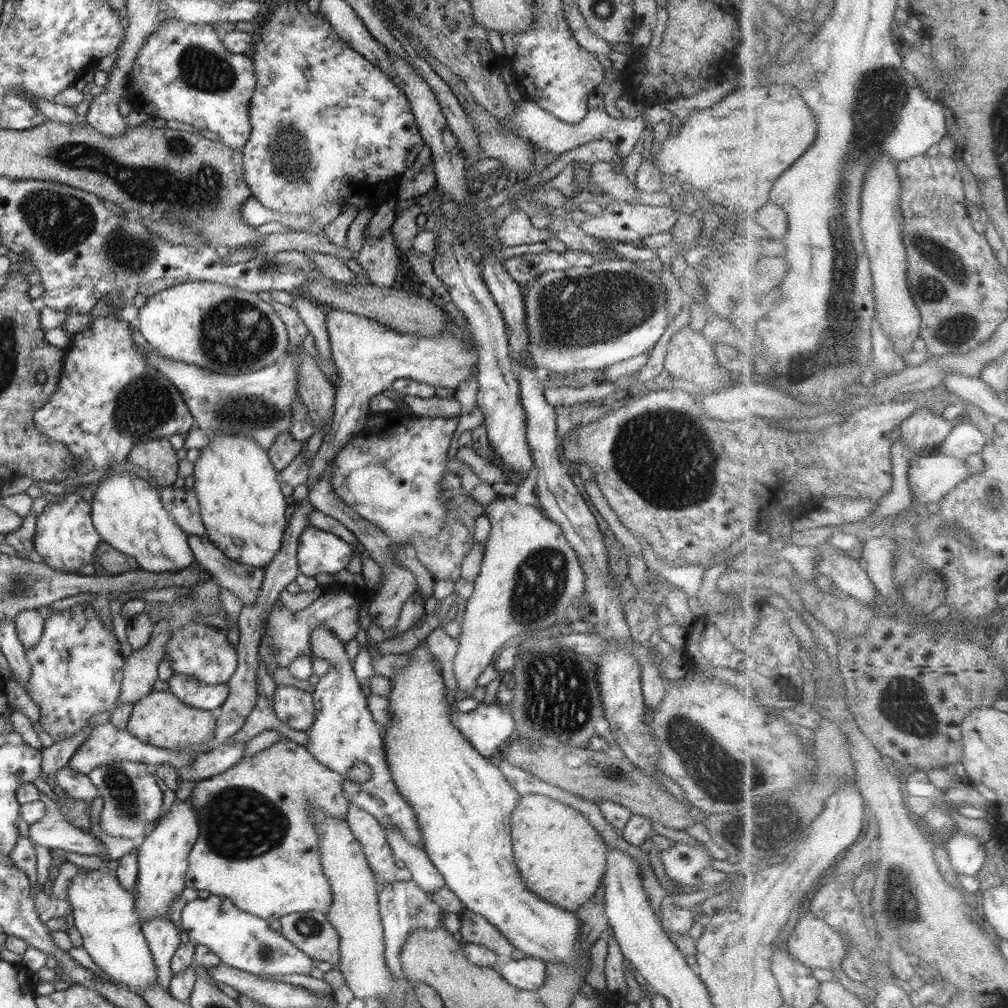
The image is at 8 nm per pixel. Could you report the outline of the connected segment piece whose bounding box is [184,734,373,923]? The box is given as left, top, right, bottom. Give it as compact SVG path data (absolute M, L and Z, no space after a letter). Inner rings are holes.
M280 734L272 746L242 758L226 772L197 781L190 799L201 831L188 855L186 886L228 898L240 910L269 923L293 912L325 914L333 896L328 878L322 871L319 836L313 816L316 811L326 811L334 818L345 820L349 802L342 783L345 780L364 782L372 775L373 770L364 762L357 762L344 775L325 768L306 747Z

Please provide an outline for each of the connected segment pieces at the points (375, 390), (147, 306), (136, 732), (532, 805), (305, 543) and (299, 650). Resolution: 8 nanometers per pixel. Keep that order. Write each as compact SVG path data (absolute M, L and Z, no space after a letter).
M326 308L325 325L340 380L335 386L336 402L328 434L324 436L309 466L308 480L305 482L308 488L313 488L313 484L326 472L337 452L366 425L372 414L370 399L391 390L394 380L411 378L430 386L455 390L465 380L470 380L473 374L476 379L479 359L472 332L468 340L463 337L458 326L452 323L443 330L442 335L432 338L401 333L366 316Z
M183 281L157 292L139 308L136 326L160 356L232 376L266 368L284 356L290 344L284 322L257 293L210 281Z
M152 691L133 704L128 719L127 732L141 742L166 750L188 750L212 741L216 717L209 710L199 709L178 700L170 691Z
M528 794L512 811L510 826L514 860L528 891L570 912L593 898L603 883L607 844L585 816L558 800Z
M309 526L300 533L297 561L300 572L306 576L314 577L320 572L334 575L346 569L356 551L357 548L339 536Z
M336 590L336 592L322 593L318 599L314 600L308 608L304 608L302 611L298 611L292 615L287 608L284 606L279 607L277 610L275 608L266 616L266 622L263 624L262 641L259 647L259 660L264 662L266 665L266 670L274 670L277 667L288 667L294 658L298 656L310 656L312 659L312 641L310 641L310 636L312 636L312 630L322 626L328 630L332 630L332 634L346 645L351 640L356 640L356 634L360 631L360 618L359 612L361 607L366 603L362 603L362 599L359 594L352 593L350 591Z

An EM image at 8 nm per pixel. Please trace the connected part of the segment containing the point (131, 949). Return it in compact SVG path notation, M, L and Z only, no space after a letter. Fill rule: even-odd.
M92 870L72 878L67 890L67 899L72 907L70 921L83 938L82 948L90 954L98 968L101 968L110 981L138 992L157 983L156 965L147 940L141 931L141 919L135 912L133 894L126 890L114 874L104 870Z

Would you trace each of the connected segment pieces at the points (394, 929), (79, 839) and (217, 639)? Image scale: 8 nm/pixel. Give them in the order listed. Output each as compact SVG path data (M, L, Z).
M392 881L378 890L379 913L383 926L385 944L385 959L395 979L404 978L400 964L400 951L411 930L433 929L444 925L444 911L436 902L430 899L418 884L406 881Z
M45 793L39 799L46 805L44 816L29 827L29 840L48 849L62 848L68 852L99 856L107 852L106 845L92 833L74 826L62 813L59 804Z
M185 625L170 633L164 658L173 675L190 676L204 684L226 683L237 670L237 648L230 644L225 633L206 625Z

